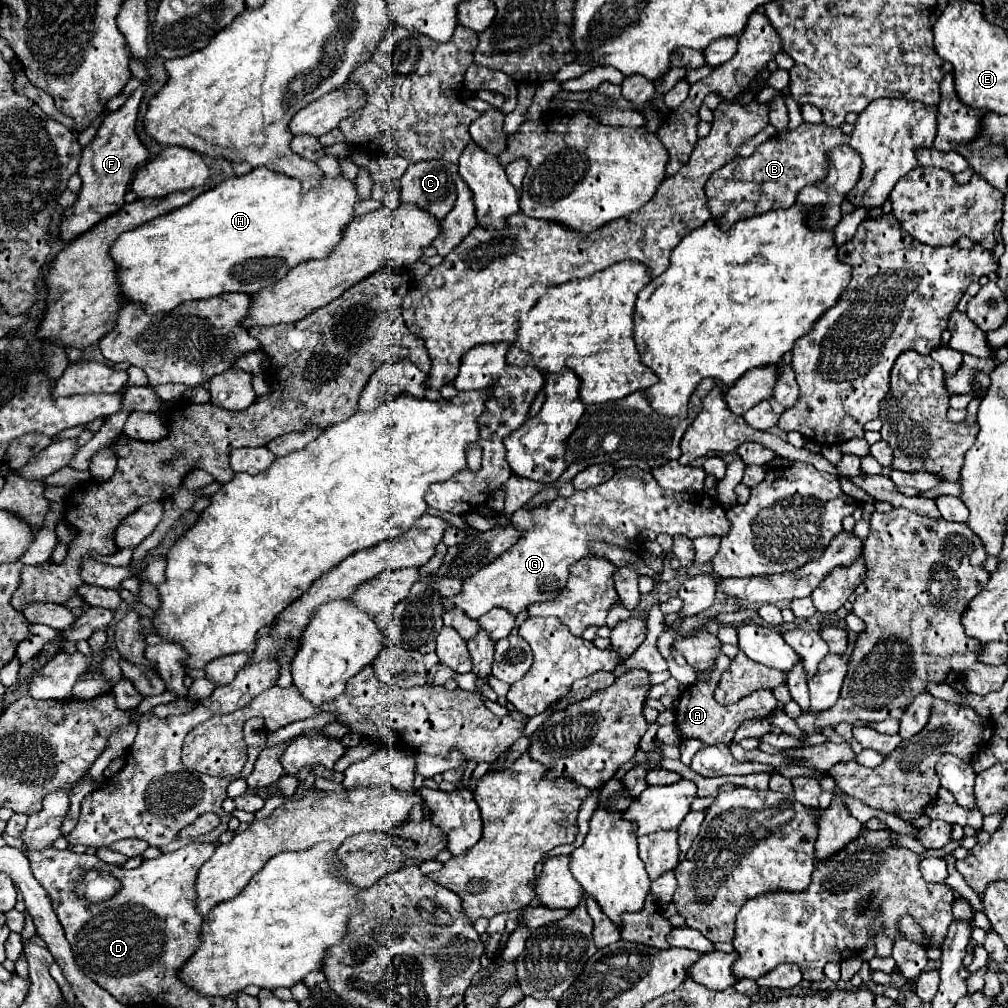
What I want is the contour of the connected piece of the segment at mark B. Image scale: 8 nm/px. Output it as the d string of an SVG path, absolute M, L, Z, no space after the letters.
M801 123L795 131L777 133L759 145L751 157L737 157L733 163L723 165L709 177L705 195L711 217L719 227L723 227L723 231L727 231L739 219L791 207L803 187L827 177L829 153L847 143L849 135L845 135L839 127L827 127L823 123Z

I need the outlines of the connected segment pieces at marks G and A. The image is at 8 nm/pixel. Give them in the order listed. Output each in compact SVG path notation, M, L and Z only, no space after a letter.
M627 467L627 469L617 469L615 475L587 491L575 491L571 497L563 499L557 497L549 507L537 507L533 511L519 509L513 513L511 521L515 527L521 531L521 539L505 551L499 559L495 559L491 565L483 567L483 571L477 571L475 575L467 577L463 581L463 589L453 595L453 597L441 597L443 611L447 609L461 609L469 619L479 619L483 613L491 611L493 607L507 609L511 615L517 615L523 611L523 607L539 601L549 601L555 595L559 595L561 587L567 583L567 571L577 559L593 555L589 553L589 543L591 541L607 541L625 549L639 549L639 531L641 529L651 529L655 533L669 533L669 535L685 535L689 539L697 539L703 535L713 535L713 537L723 537L729 531L729 523L725 517L725 509L717 507L713 499L709 499L703 493L675 493L675 491L663 491L659 483L655 483L653 475L649 471L643 471L639 467Z
M721 654L716 659L715 669L709 674L709 679L695 683L687 691L683 691L683 695L677 699L675 715L677 715L677 729L681 739L699 739L705 745L717 745L717 743L729 745L743 721L755 719L755 717L767 717L777 707L777 699L767 689L755 691L753 695L749 695L747 699L741 699L735 705L727 705L727 707L719 705L714 699L714 689L730 663L731 660L725 654Z

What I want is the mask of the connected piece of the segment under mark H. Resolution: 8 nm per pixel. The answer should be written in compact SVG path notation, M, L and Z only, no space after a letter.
M253 169L251 173L247 175L241 175L241 177L231 177L231 179L223 179L219 181L215 187L211 187L209 191L197 195L191 203L179 207L179 209L173 209L165 215L159 215L155 217L153 221L147 221L143 225L139 225L137 229L133 231L127 231L123 235L119 235L119 239L111 245L109 249L109 255L111 259L115 261L117 265L117 279L119 279L119 289L123 291L123 299L125 303L139 303L143 305L145 313L153 315L153 313L159 313L159 311L171 311L175 309L177 305L185 303L185 301L195 301L195 299L209 299L209 297L217 297L221 293L229 293L229 291L239 291L239 293L247 293L247 295L253 295L257 293L259 289L263 287L269 287L273 283L277 283L279 279L283 279L287 275L287 271L303 261L309 261L309 259L325 259L329 255L329 251L339 243L341 239L341 233L343 229L351 223L353 219L353 205L355 201L359 201L357 197L357 191L355 191L355 185L343 177L337 177L337 179L331 179L331 177L323 177L321 179L321 187L317 187L315 191L303 191L301 189L301 183L297 179L291 179L287 175L279 175L279 173L273 173L269 169Z

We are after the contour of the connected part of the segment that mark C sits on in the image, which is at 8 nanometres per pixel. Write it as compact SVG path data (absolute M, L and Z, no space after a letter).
M443 161L413 163L401 177L401 203L415 203L443 221L457 199L455 177L457 165Z

